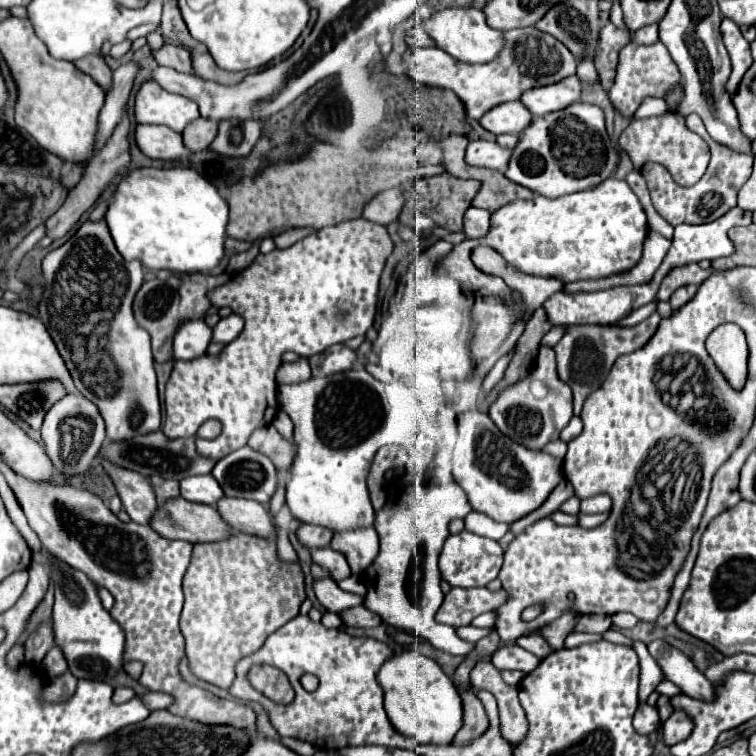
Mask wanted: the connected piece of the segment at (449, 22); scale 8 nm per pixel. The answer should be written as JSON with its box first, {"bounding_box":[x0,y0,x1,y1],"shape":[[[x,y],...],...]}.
{"bounding_box":[422,9,504,63],"shape":[[[444,9],[422,23],[422,29],[436,41],[436,47],[448,51],[464,63],[486,63],[498,57],[504,45],[504,33],[486,25],[486,15],[476,9]]]}

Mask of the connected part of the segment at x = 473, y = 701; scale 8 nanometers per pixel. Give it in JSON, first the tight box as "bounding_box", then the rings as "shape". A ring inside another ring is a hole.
{"bounding_box":[454,693,488,745],"shape":[[[462,693],[464,703],[464,725],[462,731],[454,737],[454,745],[468,745],[470,741],[482,737],[488,729],[488,717],[484,713],[484,707],[480,699],[474,693]]]}

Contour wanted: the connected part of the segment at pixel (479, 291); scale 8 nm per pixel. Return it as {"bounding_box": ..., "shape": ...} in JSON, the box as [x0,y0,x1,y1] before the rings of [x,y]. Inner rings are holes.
{"bounding_box":[438,179,648,297],"shape":[[[606,179],[602,185],[596,185],[594,189],[578,191],[574,195],[564,195],[558,199],[546,199],[542,195],[534,195],[526,201],[512,201],[504,205],[502,209],[492,213],[492,229],[486,237],[480,239],[466,239],[460,245],[452,249],[448,257],[444,257],[438,265],[440,271],[446,271],[454,279],[458,279],[464,285],[464,293],[468,297],[476,295],[500,295],[504,297],[504,281],[502,277],[494,277],[488,273],[482,273],[470,259],[470,253],[478,245],[488,245],[494,251],[498,251],[510,265],[516,269],[522,269],[526,275],[538,275],[538,277],[556,277],[564,285],[578,279],[598,279],[598,277],[610,277],[618,273],[626,273],[632,267],[636,267],[642,259],[642,247],[648,237],[648,221],[644,207],[640,205],[634,191],[628,187],[626,181],[620,179]]]}

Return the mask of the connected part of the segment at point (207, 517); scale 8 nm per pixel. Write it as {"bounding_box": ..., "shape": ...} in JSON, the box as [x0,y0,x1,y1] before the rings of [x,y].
{"bounding_box":[150,497,232,543],"shape":[[[182,497],[178,499],[170,499],[166,505],[158,507],[158,511],[154,513],[150,527],[158,533],[162,533],[162,537],[166,539],[182,539],[182,541],[190,541],[190,543],[212,543],[212,541],[224,541],[228,537],[232,537],[232,529],[230,525],[226,525],[226,521],[222,521],[222,515],[218,513],[216,507],[212,505],[202,505],[202,503],[190,503]]]}

